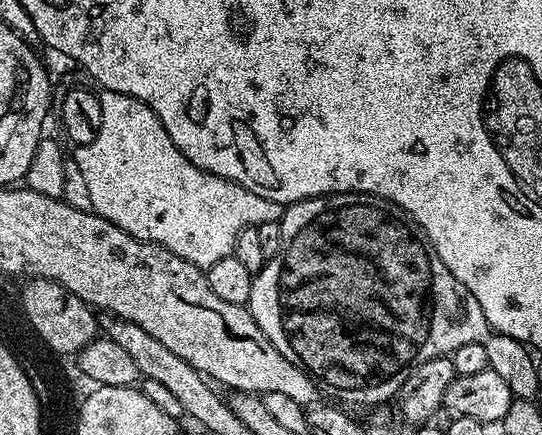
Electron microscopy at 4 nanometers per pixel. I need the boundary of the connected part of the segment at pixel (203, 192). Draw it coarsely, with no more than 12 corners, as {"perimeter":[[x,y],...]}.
{"perimeter":[[109,89],[92,212],[206,271],[285,206],[194,167]]}

